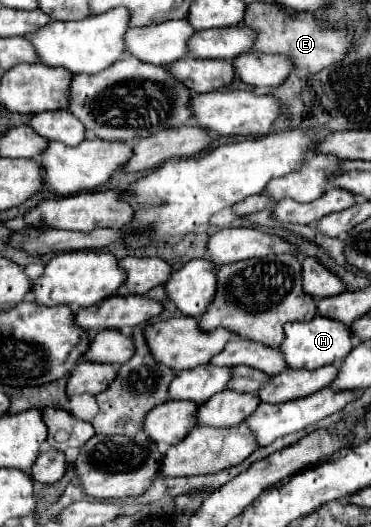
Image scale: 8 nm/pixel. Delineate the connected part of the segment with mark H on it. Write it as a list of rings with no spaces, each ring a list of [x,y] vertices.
[[[317,315],[307,323],[287,323],[281,351],[291,369],[319,369],[323,365],[339,365],[353,349],[353,331],[341,321]]]

